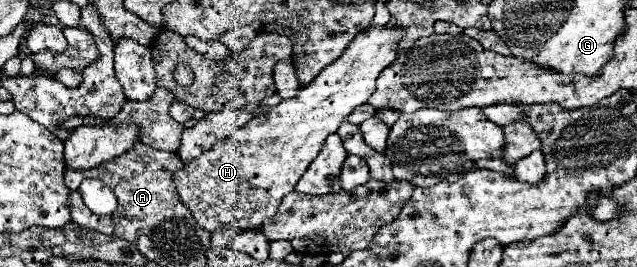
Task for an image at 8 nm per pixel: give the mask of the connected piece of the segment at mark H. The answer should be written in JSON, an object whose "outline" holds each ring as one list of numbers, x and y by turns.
{"outline":[[368,27,358,33,354,41,346,47,342,57,330,63,310,85,302,85,298,95,292,99,280,101,264,115,252,117,242,129,236,129,230,137,216,141,206,153,196,157,194,161,186,161,182,171,174,173,176,191,180,201,190,209,196,223,214,233,214,229,222,229,222,225,238,225,242,229,258,229,262,221,274,217,282,197,296,189,298,179,304,175,312,159,318,155,322,143,328,135,336,133,340,123,376,89,376,79,384,67,388,67,396,59,396,45,402,39,402,31,388,27]]}

